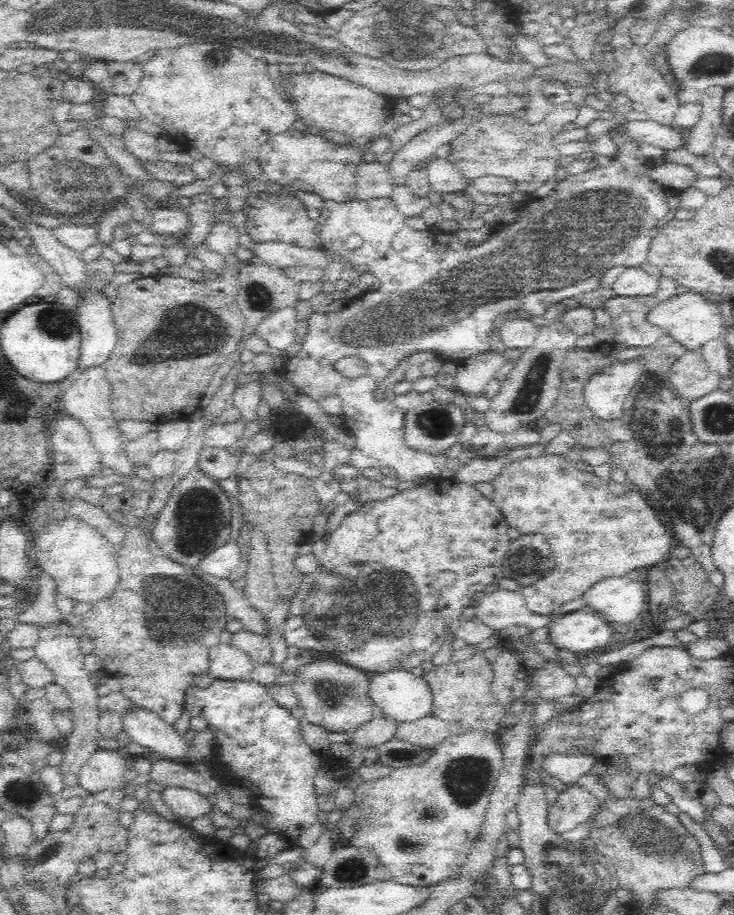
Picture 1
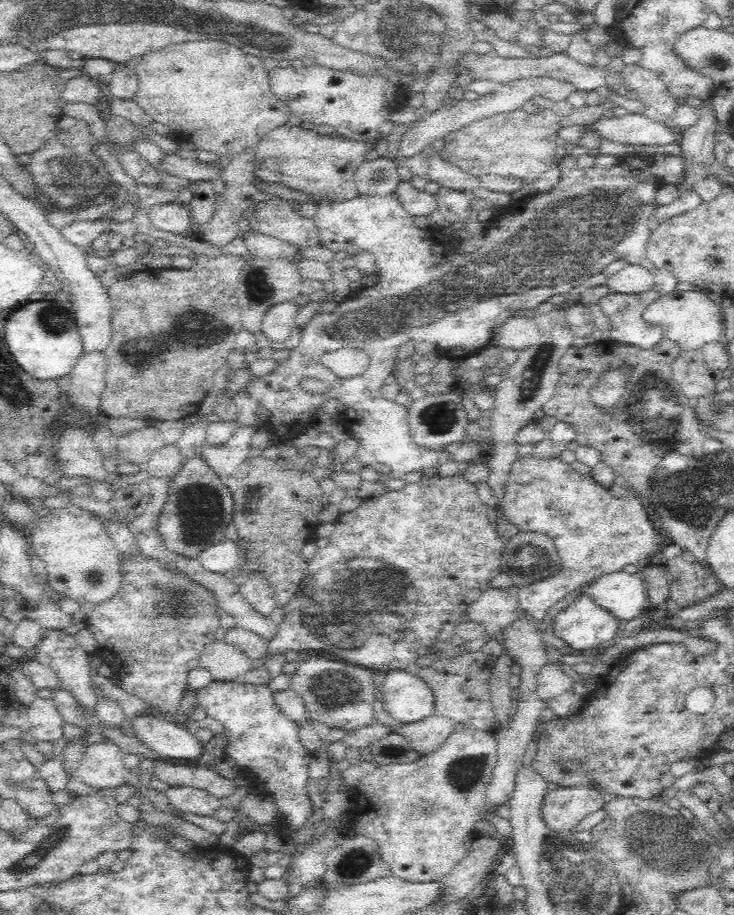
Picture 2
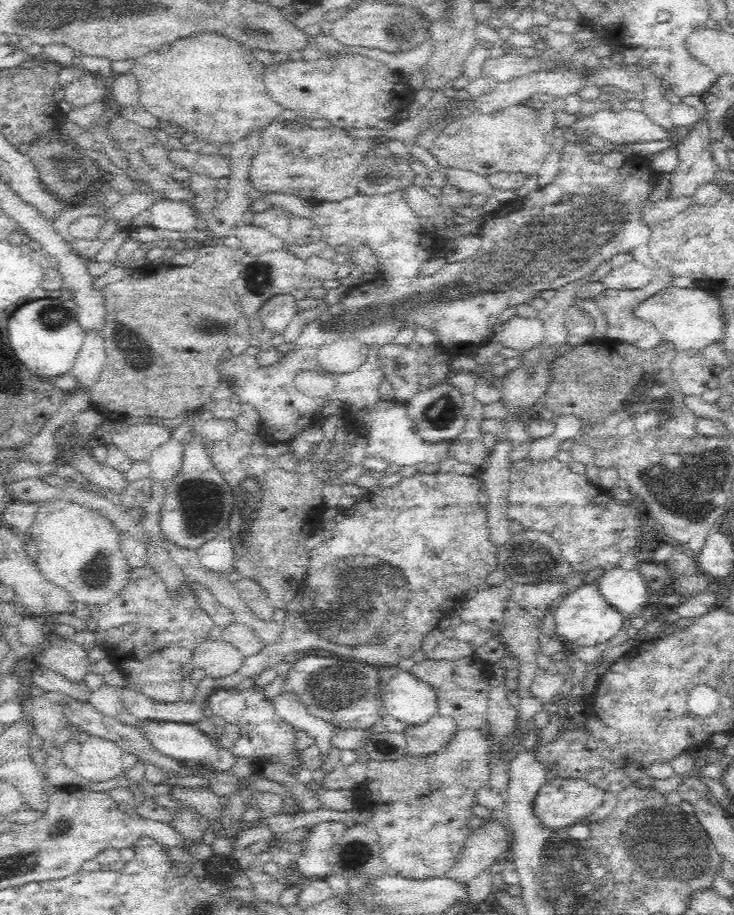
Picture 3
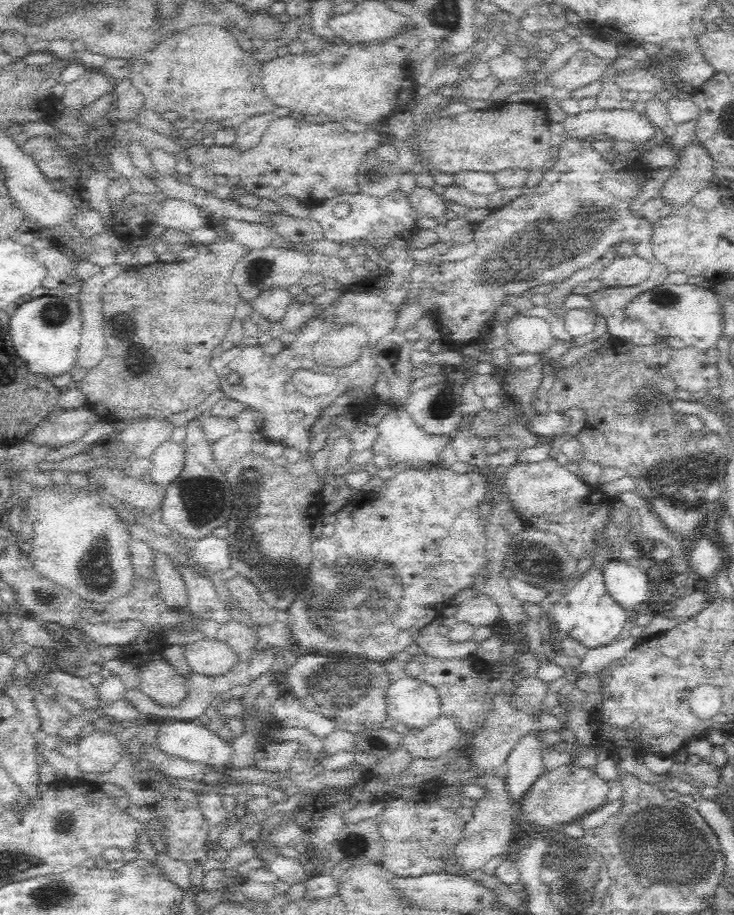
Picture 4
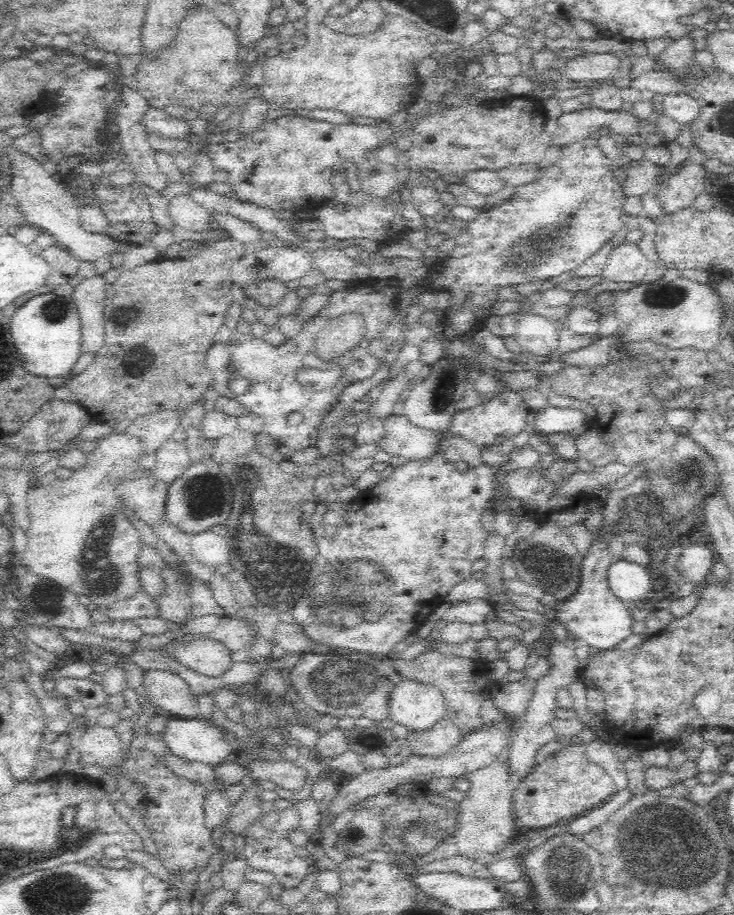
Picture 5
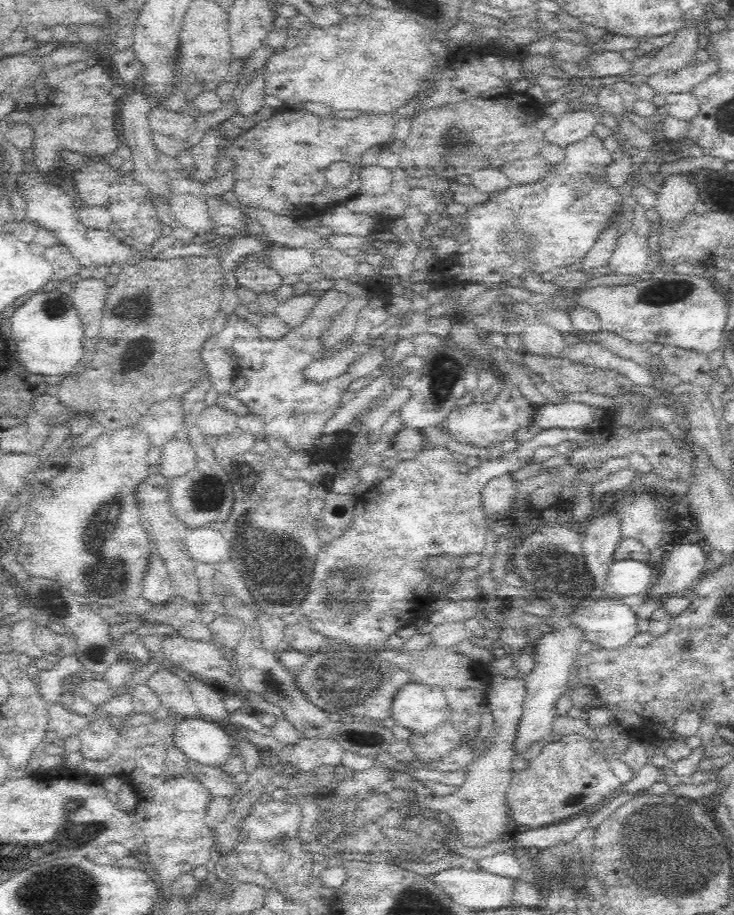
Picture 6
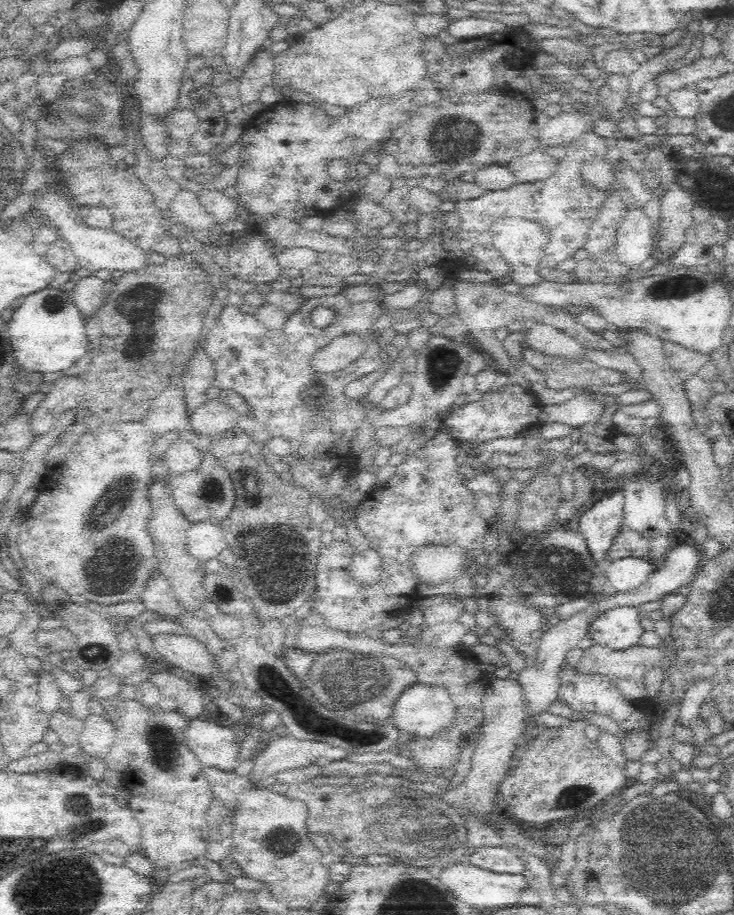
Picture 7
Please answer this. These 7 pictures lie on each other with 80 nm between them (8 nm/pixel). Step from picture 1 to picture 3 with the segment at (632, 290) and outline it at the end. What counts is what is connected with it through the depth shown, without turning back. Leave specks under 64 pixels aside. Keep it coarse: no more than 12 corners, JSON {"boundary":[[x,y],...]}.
{"boundary":[[626,262],[610,270],[602,284],[608,290],[645,288],[650,268]]}

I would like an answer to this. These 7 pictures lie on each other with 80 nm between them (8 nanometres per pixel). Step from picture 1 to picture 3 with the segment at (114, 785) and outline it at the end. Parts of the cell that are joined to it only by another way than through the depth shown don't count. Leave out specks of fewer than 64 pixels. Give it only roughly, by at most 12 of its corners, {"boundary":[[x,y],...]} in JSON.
{"boundary":[[90,735],[74,770],[91,782],[122,774],[125,755],[115,741]]}

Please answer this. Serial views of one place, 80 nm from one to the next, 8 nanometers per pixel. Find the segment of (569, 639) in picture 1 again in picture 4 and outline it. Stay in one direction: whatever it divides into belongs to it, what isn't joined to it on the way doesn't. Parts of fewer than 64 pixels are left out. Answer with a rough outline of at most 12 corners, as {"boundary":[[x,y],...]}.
{"boundary":[[590,566],[551,609],[557,635],[618,640],[631,614]]}

